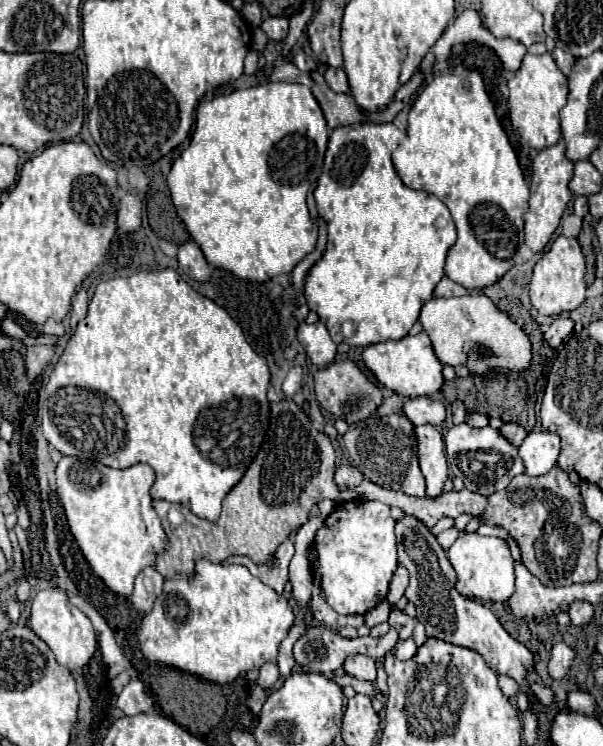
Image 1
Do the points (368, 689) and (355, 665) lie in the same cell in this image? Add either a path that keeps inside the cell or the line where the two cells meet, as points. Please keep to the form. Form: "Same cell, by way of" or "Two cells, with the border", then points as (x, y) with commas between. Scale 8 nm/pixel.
Two cells, with the border (342, 673), (346, 673), (348, 676), (353, 676), (358, 680), (365, 680), (372, 683)

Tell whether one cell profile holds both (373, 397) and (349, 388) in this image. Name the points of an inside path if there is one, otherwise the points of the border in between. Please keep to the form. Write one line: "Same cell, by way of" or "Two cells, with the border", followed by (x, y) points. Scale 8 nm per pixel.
Same cell, by way of (361, 393)

